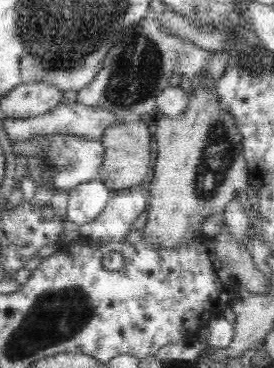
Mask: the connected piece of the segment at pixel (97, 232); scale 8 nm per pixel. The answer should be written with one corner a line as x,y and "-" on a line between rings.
145,188
116,192
103,213
91,223
77,227
76,233
92,240
123,241
131,233
133,223
146,209
146,198

